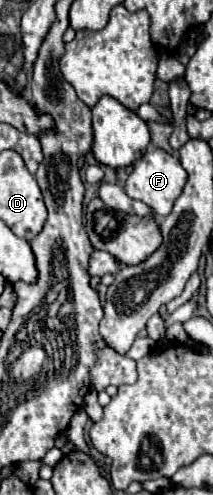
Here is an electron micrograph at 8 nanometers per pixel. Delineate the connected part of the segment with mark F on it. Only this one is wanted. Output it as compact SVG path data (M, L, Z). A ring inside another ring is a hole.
M149 149L137 163L135 163L135 169L131 171L129 179L127 179L127 185L125 185L125 191L131 199L137 199L137 201L143 201L147 203L155 215L159 217L167 217L171 211L173 211L173 201L181 195L181 189L185 187L189 177L185 177L185 169L181 167L179 159L165 153L163 149Z

